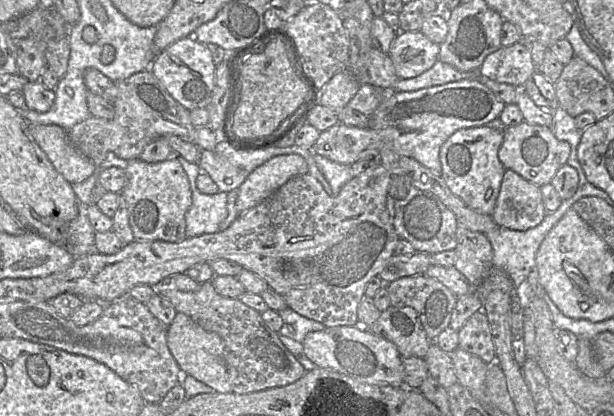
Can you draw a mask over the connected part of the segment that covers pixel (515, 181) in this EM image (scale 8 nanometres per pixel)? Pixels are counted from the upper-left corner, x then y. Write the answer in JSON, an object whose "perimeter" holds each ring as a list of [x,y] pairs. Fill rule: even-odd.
{"perimeter":[[[506,169],[491,214],[499,227],[526,231],[540,224],[547,212],[539,186]]]}

